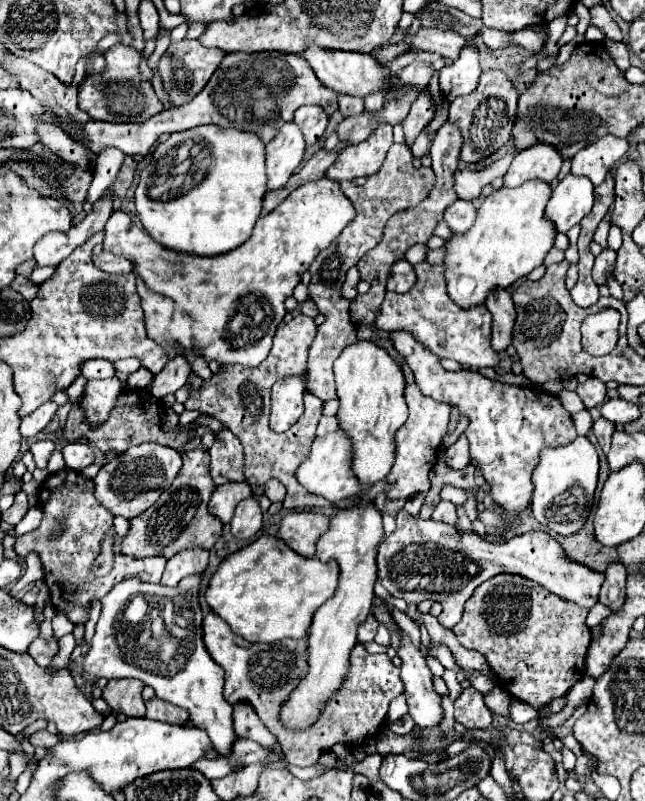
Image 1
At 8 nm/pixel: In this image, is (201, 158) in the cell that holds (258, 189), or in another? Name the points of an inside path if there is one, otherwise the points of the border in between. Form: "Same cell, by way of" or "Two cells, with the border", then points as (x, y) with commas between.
Same cell, by way of (224, 178)

